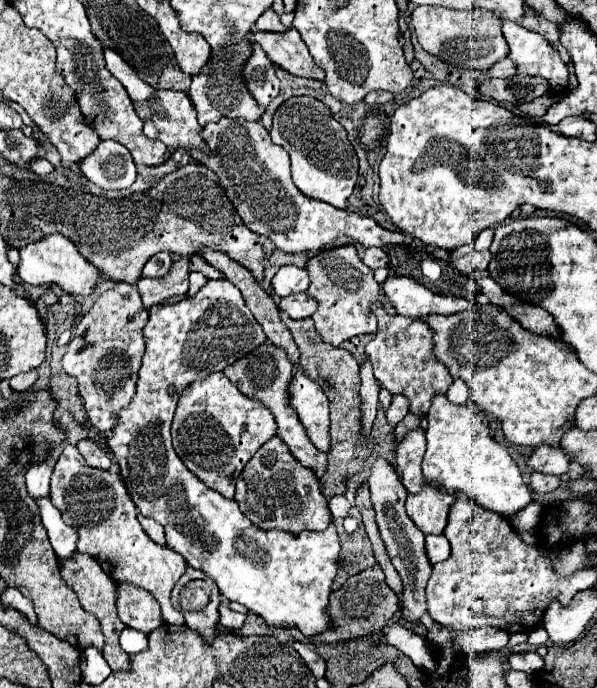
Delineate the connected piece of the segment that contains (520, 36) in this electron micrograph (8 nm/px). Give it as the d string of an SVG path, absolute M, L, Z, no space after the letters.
M508 20L502 24L502 32L504 32L504 38L508 40L508 46L510 46L508 58L516 62L520 74L546 78L550 82L550 94L562 94L568 88L568 68L562 62L560 54L546 42L544 36L540 36L536 32L530 32L530 30L522 28L520 24L508 22Z

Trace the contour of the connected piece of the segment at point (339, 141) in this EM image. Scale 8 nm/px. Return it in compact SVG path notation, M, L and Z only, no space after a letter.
M310 96L290 98L276 110L270 136L272 142L290 154L292 178L304 196L328 202L336 208L346 208L358 178L358 158L350 140L346 138L344 126L332 118L326 104Z

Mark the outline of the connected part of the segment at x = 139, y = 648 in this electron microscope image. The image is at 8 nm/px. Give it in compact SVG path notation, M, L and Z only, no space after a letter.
M125 627L124 630L120 632L120 646L122 646L128 654L142 652L148 647L148 635L133 628Z

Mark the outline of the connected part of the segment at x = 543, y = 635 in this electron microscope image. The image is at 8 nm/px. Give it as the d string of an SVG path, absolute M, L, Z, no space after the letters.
M540 624L540 626L532 628L532 632L528 634L528 644L532 644L532 646L544 646L546 642L548 642L548 632L544 630L544 626Z

